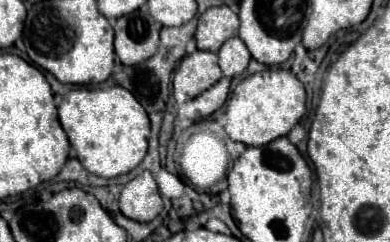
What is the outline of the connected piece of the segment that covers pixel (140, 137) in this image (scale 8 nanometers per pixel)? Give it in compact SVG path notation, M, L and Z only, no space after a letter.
M121 85L107 89L73 89L59 105L59 121L81 165L99 177L117 177L135 169L147 153L149 117L143 105Z

